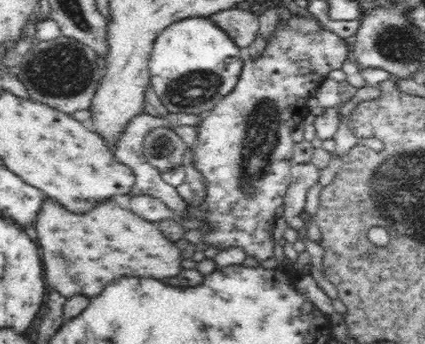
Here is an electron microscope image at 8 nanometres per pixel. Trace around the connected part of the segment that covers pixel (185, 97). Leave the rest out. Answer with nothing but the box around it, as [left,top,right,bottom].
[149,18,242,114]

